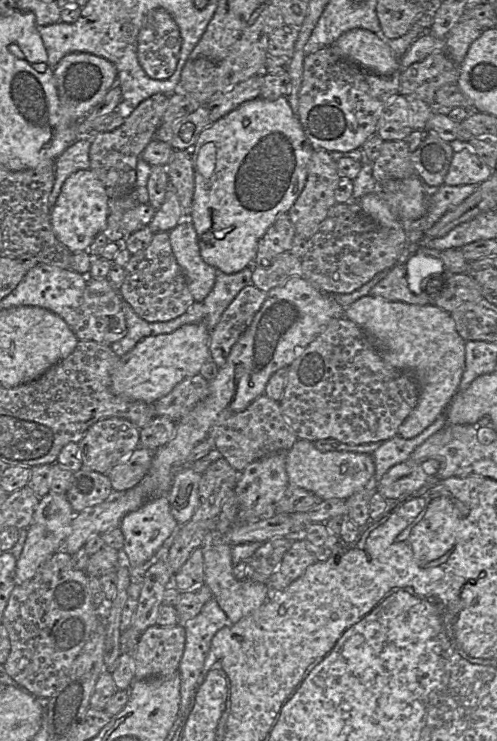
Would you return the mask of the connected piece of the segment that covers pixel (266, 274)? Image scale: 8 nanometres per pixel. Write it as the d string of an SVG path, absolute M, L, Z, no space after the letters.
M290 252L278 255L268 267L257 267L252 263L251 284L268 293L275 287L284 285L294 277L303 277L302 262Z

